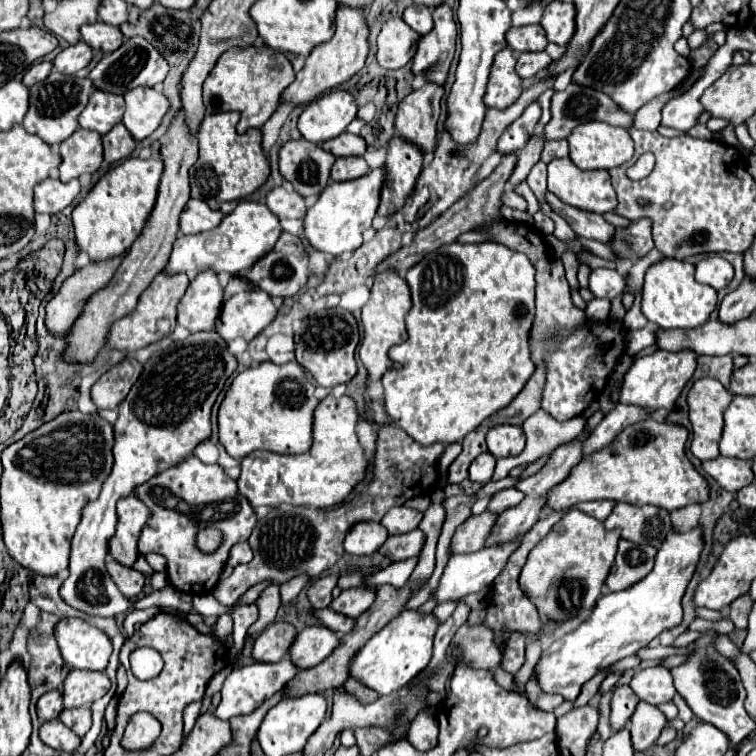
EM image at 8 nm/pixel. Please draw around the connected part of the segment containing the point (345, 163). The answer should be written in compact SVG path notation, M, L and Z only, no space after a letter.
M349 156L349 158L337 158L331 168L331 180L333 182L345 182L361 178L369 172L367 162L361 156Z

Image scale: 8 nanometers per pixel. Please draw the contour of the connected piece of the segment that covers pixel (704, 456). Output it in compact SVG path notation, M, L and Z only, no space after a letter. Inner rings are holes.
M699 378L687 394L689 422L693 430L691 452L699 460L713 460L719 456L719 440L723 426L723 410L729 406L733 394L715 380Z

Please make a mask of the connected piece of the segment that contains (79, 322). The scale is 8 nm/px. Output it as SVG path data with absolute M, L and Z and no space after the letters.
M183 110L175 116L167 134L171 136L171 144L161 146L165 170L163 170L163 176L161 176L157 202L151 210L153 214L147 218L143 232L133 242L129 254L121 262L121 266L115 272L111 284L107 288L95 292L93 298L89 298L91 302L85 304L83 314L71 326L71 332L67 336L69 346L67 346L67 352L65 352L65 358L69 358L71 362L91 362L95 358L95 354L101 350L101 346L107 340L111 322L115 322L117 318L123 318L125 314L135 310L135 304L137 304L137 298L141 296L141 292L151 284L151 278L155 278L155 274L159 274L159 270L163 270L167 260L169 260L171 246L173 246L173 242L179 234L179 214L183 212L183 208L189 200L189 174L187 172L193 166L193 162L197 160L199 148L197 148L197 138L187 132Z

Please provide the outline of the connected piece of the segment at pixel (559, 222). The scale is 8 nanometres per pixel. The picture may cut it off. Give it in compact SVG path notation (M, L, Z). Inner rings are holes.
M547 203L539 204L540 210L547 214L555 223L555 230L553 235L559 240L566 242L572 241L576 238L576 234L573 232L572 228L567 224L566 220L559 216Z

